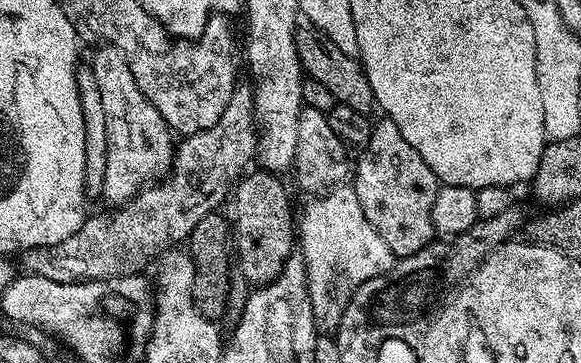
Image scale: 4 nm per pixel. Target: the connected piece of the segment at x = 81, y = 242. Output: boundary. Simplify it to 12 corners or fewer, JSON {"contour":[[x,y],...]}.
{"contour":[[252,84],[168,172],[63,243],[22,248],[55,283],[131,277],[188,242],[256,158]]}

